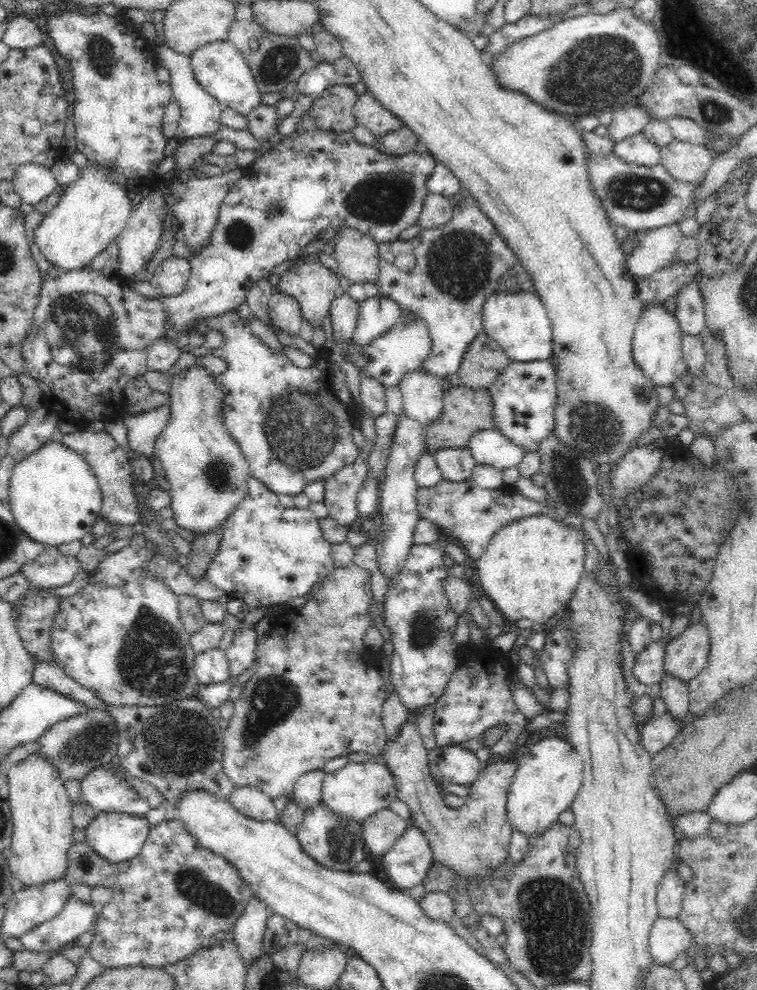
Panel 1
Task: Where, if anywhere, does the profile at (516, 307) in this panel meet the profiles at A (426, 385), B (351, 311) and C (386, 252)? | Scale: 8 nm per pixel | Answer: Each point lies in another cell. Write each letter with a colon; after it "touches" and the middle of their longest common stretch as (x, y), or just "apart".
A: apart
B: apart
C: touches (482, 307)

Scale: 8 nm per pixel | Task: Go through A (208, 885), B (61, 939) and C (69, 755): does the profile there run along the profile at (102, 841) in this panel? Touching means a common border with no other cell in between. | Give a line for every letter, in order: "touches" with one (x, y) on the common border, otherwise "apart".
A: touches (141, 847)
B: apart
C: apart

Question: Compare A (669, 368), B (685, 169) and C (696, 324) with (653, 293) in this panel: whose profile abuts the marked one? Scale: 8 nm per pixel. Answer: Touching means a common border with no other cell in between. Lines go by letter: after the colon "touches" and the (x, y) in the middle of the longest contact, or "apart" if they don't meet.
A: touches (653, 303)
B: apart
C: touches (685, 284)

